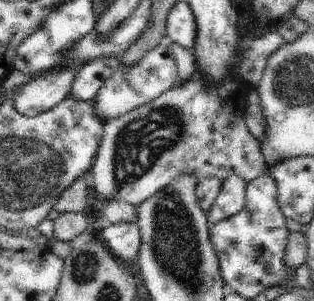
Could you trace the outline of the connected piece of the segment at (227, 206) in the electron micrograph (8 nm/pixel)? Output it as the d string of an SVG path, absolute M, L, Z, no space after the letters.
M235 173L225 177L219 196L215 199L211 210L206 213L208 227L211 228L219 221L237 215L247 201L247 189L247 179L243 179Z

